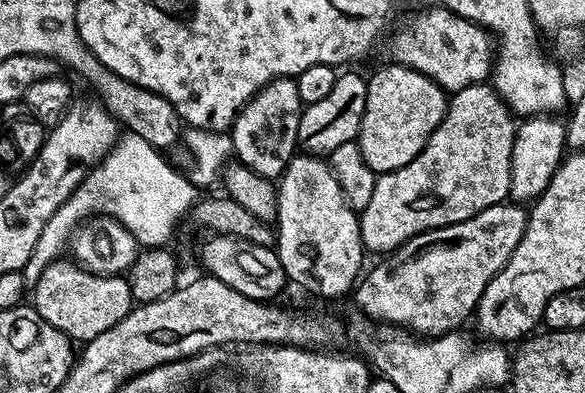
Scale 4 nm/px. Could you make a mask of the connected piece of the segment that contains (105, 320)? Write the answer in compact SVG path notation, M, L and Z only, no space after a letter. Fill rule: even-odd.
M54 259L45 266L43 273L39 273L39 281L35 281L31 288L31 306L43 321L47 321L47 325L55 325L55 329L62 331L68 339L88 341L99 337L99 333L107 333L113 325L119 325L119 321L133 310L135 300L128 278L96 275L66 259Z

